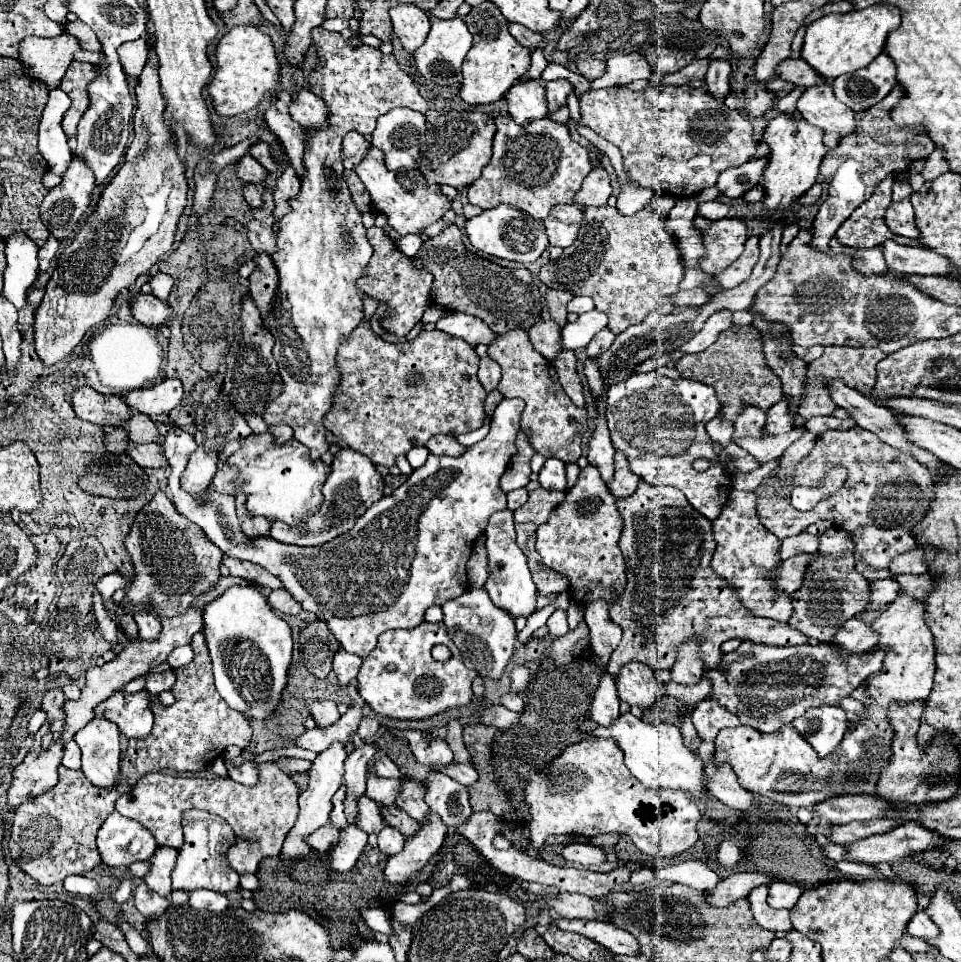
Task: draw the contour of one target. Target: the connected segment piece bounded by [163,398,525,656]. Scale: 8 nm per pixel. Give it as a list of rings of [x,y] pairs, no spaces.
[[[503,398],[503,402],[499,402],[499,406],[493,412],[491,430],[481,442],[473,444],[459,458],[429,454],[427,462],[421,468],[417,468],[403,486],[393,490],[393,494],[377,500],[361,518],[357,518],[355,526],[349,532],[317,548],[279,544],[269,536],[249,540],[247,536],[243,536],[239,528],[233,496],[207,492],[203,498],[195,498],[183,492],[179,486],[179,476],[185,470],[185,458],[189,458],[191,450],[195,450],[195,438],[175,424],[171,424],[171,430],[165,434],[165,442],[163,442],[165,454],[171,466],[169,492],[179,514],[189,518],[197,526],[201,526],[205,536],[215,546],[219,546],[223,554],[237,560],[249,560],[269,570],[273,576],[277,576],[283,582],[283,586],[293,594],[297,602],[301,602],[305,610],[317,614],[317,618],[327,622],[329,630],[341,642],[345,652],[367,656],[375,648],[377,636],[383,634],[385,630],[415,628],[423,622],[425,610],[429,606],[433,604],[441,606],[445,600],[457,598],[467,590],[465,564],[469,560],[471,546],[485,532],[489,516],[493,512],[507,508],[507,494],[501,490],[499,480],[507,470],[511,456],[515,454],[515,436],[519,430],[519,418],[523,408],[525,408],[523,400]]]

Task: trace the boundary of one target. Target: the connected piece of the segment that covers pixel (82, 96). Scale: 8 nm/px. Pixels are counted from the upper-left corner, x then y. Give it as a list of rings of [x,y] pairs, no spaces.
[[[73,60],[61,80],[61,88],[69,94],[71,108],[65,112],[63,116],[63,130],[69,138],[75,136],[79,118],[83,116],[83,110],[87,110],[89,106],[89,94],[87,94],[87,86],[89,82],[93,82],[99,76],[99,70],[89,64],[89,62],[77,62]]]

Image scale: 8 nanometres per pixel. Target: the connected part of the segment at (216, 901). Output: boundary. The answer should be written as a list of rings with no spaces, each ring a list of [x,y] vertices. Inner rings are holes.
[[[193,890],[189,892],[189,906],[195,910],[223,912],[223,908],[229,906],[229,900],[225,894],[219,894],[213,890]]]

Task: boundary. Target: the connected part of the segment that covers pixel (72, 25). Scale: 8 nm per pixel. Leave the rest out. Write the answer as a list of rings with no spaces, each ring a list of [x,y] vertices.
[[[67,22],[67,24],[65,24],[65,30],[67,30],[69,34],[73,34],[75,38],[79,38],[83,50],[101,52],[103,46],[101,46],[97,34],[95,34],[87,24],[83,24],[83,22]]]

